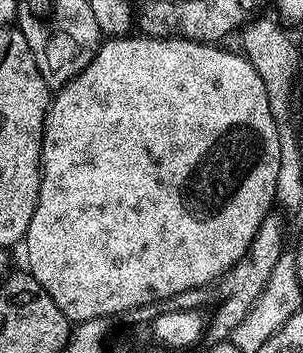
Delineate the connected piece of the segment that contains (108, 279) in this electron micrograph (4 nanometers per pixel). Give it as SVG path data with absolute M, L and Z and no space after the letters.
M130 33L120 37L109 37L98 47L93 60L76 77L71 81L67 81L61 87L56 88L49 110L45 112L45 136L41 142L41 188L39 189L39 201L35 205L35 217L31 217L31 225L25 234L23 248L25 247L25 259L29 262L27 264L29 274L35 277L35 281L39 281L39 285L43 285L43 289L49 294L51 301L55 301L55 305L59 305L59 309L63 312L65 318L74 324L82 323L88 319L118 315L124 311L133 311L135 308L145 307L149 303L170 301L169 299L183 294L184 291L193 291L196 287L205 287L208 283L215 282L216 279L218 282L226 271L231 270L244 257L251 245L251 241L255 237L255 233L259 229L259 225L263 225L265 218L274 210L277 197L277 182L279 181L279 157L281 156L277 118L271 113L269 94L263 85L263 77L259 77L255 65L251 65L251 61L246 59L244 54L234 51L224 51L221 45L196 43L194 39L186 39L184 37L154 37L144 33Z

